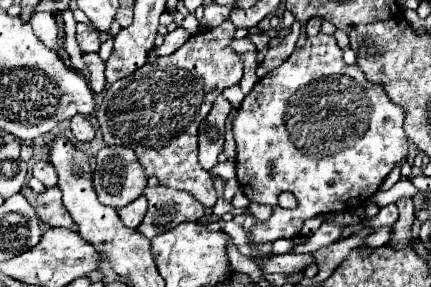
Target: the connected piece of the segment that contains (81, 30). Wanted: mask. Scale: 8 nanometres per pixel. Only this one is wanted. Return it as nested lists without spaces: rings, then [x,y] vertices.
[[[78,24],[76,26],[76,40],[82,48],[82,52],[98,52],[100,50],[100,34],[90,24]]]

